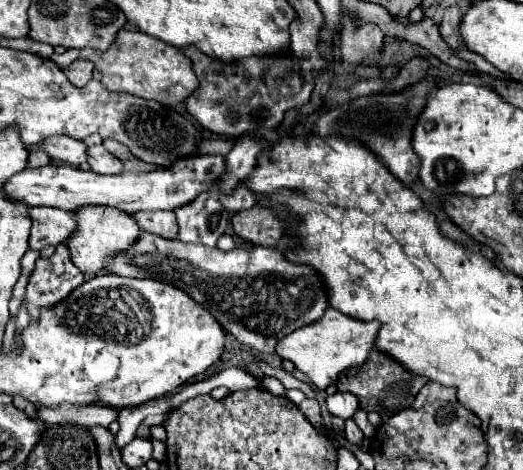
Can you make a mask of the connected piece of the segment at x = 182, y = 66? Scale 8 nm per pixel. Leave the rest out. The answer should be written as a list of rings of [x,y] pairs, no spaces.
[[[120,29],[120,33],[116,35],[116,41],[104,53],[100,53],[98,49],[68,49],[64,55],[54,53],[50,59],[58,67],[64,69],[78,57],[92,61],[94,67],[98,71],[102,71],[102,83],[110,91],[132,93],[132,95],[138,95],[144,99],[154,99],[162,105],[180,103],[198,87],[198,79],[192,71],[192,63],[188,61],[188,57],[182,51],[178,51],[176,47],[172,47],[156,37],[148,37],[140,31]]]

